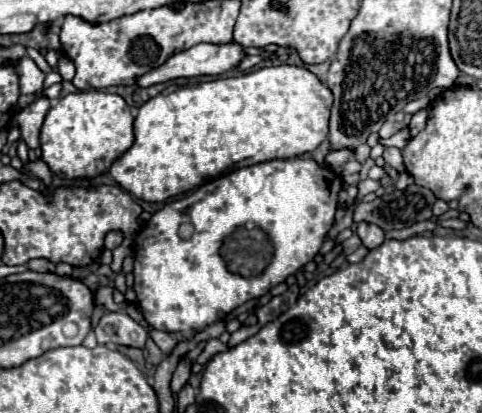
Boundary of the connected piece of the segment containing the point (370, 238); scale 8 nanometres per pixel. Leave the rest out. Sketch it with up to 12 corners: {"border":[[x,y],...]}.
{"border":[[358,224],[358,236],[366,248],[382,246],[386,240],[380,226]]}

